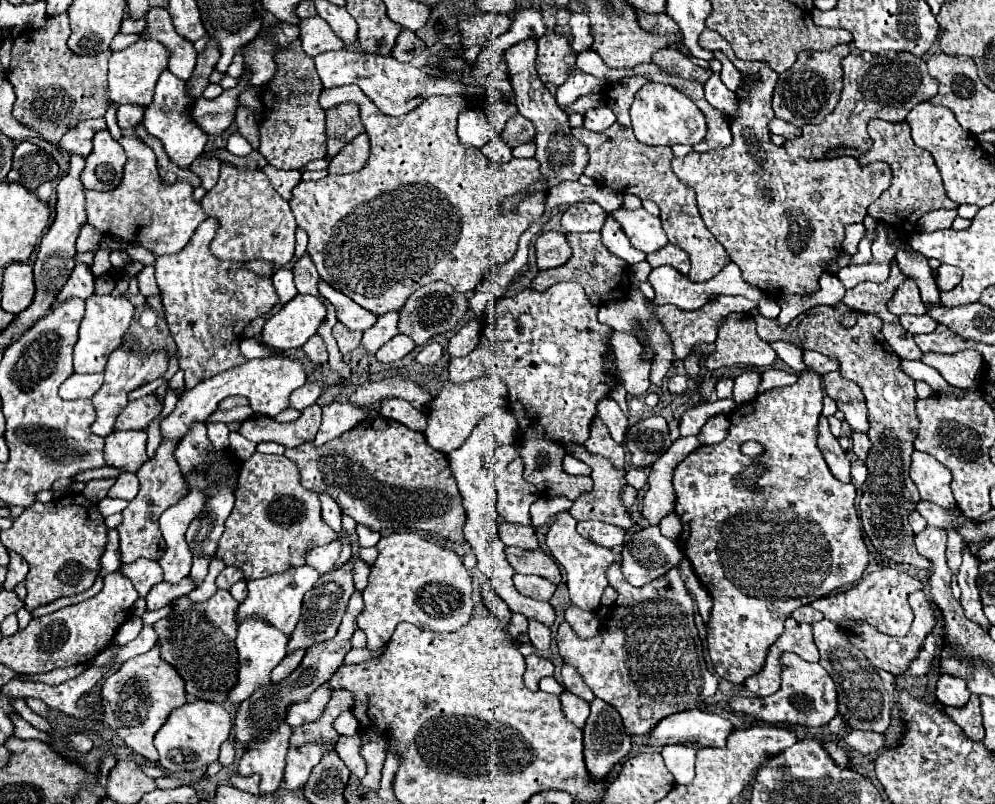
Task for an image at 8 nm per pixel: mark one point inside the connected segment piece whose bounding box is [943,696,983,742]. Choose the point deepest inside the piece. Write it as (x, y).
(968, 718)

